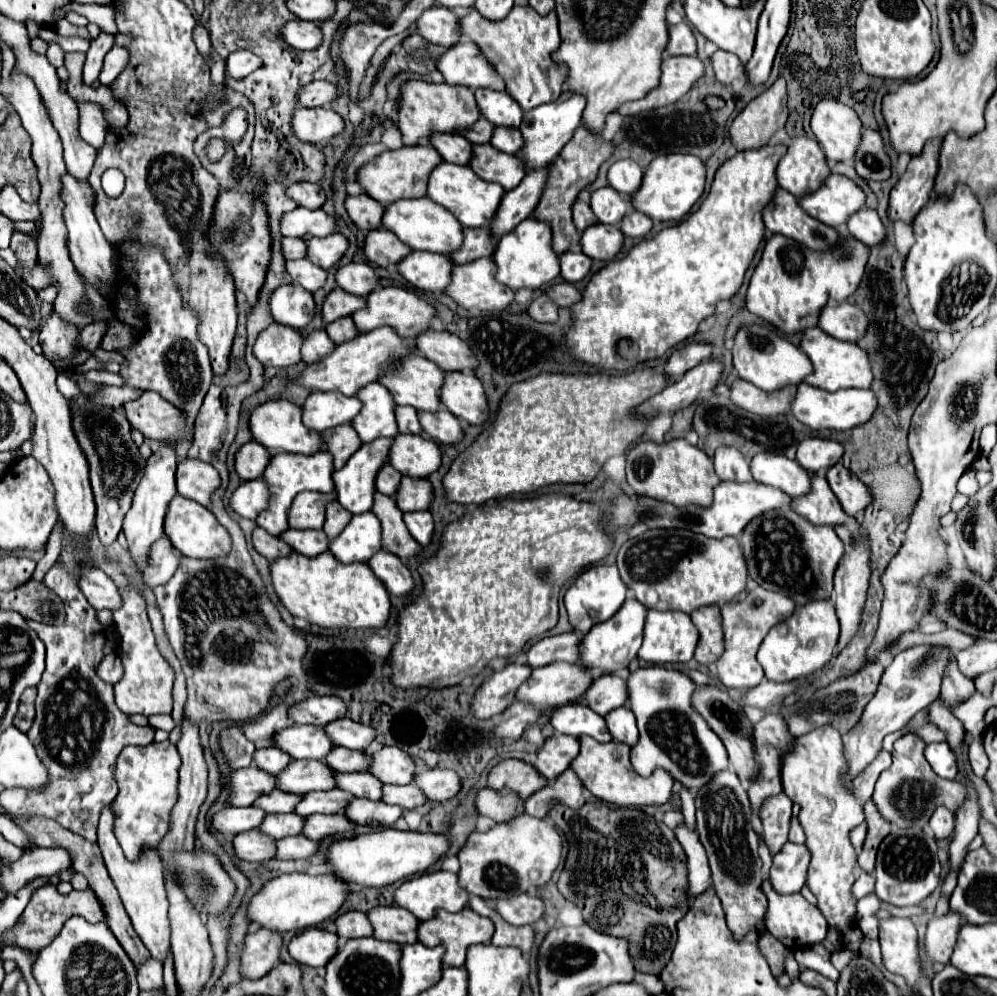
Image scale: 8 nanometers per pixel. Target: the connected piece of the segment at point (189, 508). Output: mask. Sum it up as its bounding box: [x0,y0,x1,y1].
[165,495,231,559]

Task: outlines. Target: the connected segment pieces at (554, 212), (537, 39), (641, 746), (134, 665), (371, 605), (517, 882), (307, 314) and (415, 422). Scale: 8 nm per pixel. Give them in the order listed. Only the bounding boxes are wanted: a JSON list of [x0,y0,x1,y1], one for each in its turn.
[[533,125,613,255],[459,7,567,111],[627,667,727,789],[113,587,175,717],[271,551,391,629],[459,813,561,899],[269,285,315,329],[395,407,423,435]]

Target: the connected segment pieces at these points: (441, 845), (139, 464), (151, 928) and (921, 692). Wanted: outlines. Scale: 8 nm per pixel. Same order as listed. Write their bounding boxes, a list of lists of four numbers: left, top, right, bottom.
[[327,829,449,887],[69,395,147,547],[97,805,169,963],[843,645,949,789]]

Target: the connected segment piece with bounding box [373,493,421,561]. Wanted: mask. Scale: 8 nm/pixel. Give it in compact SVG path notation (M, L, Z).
M375 493L373 513L379 517L383 527L383 549L397 555L401 561L421 553L421 545L411 537L403 523L403 513L395 501L383 493Z

